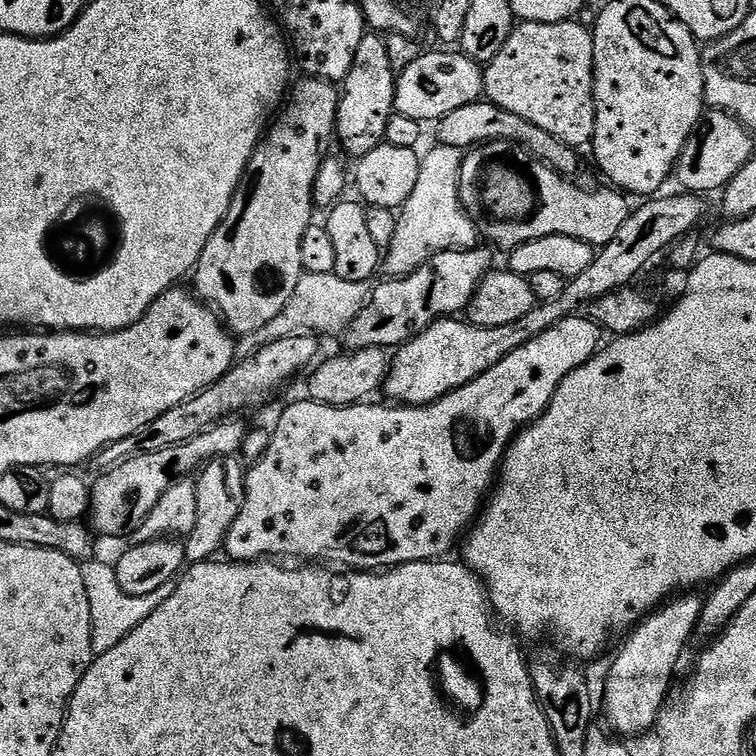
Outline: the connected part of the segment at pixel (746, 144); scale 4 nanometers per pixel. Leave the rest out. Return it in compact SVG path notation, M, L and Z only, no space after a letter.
M712 110L703 117L702 123L686 142L682 154L676 159L674 180L681 184L688 194L719 193L742 166L754 155L753 133L749 132L735 116L728 112Z

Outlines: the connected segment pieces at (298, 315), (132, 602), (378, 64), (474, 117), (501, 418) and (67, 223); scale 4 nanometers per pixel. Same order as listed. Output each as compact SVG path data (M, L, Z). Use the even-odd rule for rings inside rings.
M305 272L303 278L298 282L298 286L294 286L294 294L290 297L290 302L286 302L282 314L278 314L278 318L273 318L271 322L266 322L266 326L262 326L262 330L243 337L236 344L236 355L240 358L252 356L256 353L257 348L266 346L270 342L278 342L278 338L309 334L319 334L324 337L332 336L335 332L343 334L348 331L354 318L358 318L365 303L366 288L364 284L345 284L334 274Z
M89 558L80 564L82 582L86 586L86 598L90 601L90 622L92 623L92 650L99 654L106 650L114 650L130 630L142 626L166 598L171 598L176 589L176 580L166 582L162 590L154 590L154 594L126 594L122 586L118 586L118 574L111 563L103 564L97 558Z
M365 34L358 46L358 54L350 66L350 74L342 82L338 114L336 115L336 140L344 147L345 157L359 158L370 154L385 143L387 123L396 107L396 77L398 68L392 65L392 52L383 35Z
M477 102L470 106L461 106L459 110L453 110L451 114L443 116L438 122L438 128L440 128L439 143L446 146L471 150L477 146L487 146L493 142L503 142L508 146L517 144L518 147L525 148L543 167L552 168L558 174L569 178L579 177L579 155L581 153L577 149L570 147L569 144L558 138L554 138L554 134L546 134L546 130L534 126L534 122L526 122L526 118L518 118L518 114L510 114L496 104Z
M587 315L568 316L562 322L550 326L546 334L538 334L538 338L530 338L526 346L514 350L514 354L506 354L502 362L498 362L486 374L474 378L466 386L448 392L440 400L432 404L419 406L389 406L365 402L352 404L348 408L335 408L329 404L318 404L311 398L303 398L297 404L292 404L276 420L276 429L272 432L272 441L264 452L264 457L253 468L247 469L244 478L244 501L238 518L230 526L228 535L224 537L224 548L231 559L236 562L247 562L261 558L284 558L280 556L301 556L304 562L328 562L337 560L337 565L351 565L356 570L387 570L400 564L409 564L419 560L438 560L449 555L452 547L457 547L458 541L476 523L494 485L498 479L500 466L508 445L516 439L521 428L532 424L550 406L556 392L564 383L566 374L578 370L591 356L595 356L601 347L602 329Z
M84 192L77 200L68 200L64 212L60 212L56 221L48 224L48 232L44 232L44 256L48 256L48 264L52 264L64 280L72 280L72 284L88 284L88 280L104 276L104 272L120 260L120 248L124 248L120 212L116 212L104 196L96 196L96 192ZM52 248L60 248L60 256L56 256Z

